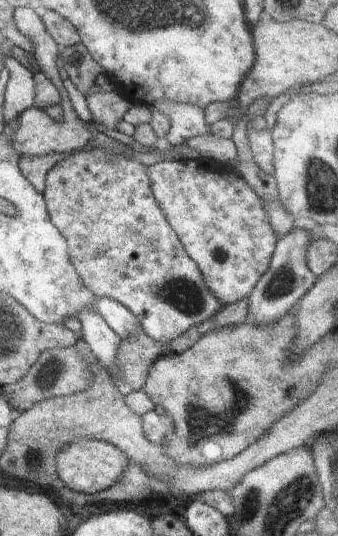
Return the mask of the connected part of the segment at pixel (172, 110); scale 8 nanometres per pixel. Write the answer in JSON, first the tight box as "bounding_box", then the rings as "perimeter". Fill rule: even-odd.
{"bounding_box":[148,99,211,145],"perimeter":[[[154,99],[148,103],[152,104],[152,110],[169,118],[170,128],[164,138],[166,145],[184,145],[195,136],[211,134],[211,125],[207,123],[205,112],[199,106],[168,99]]]}

